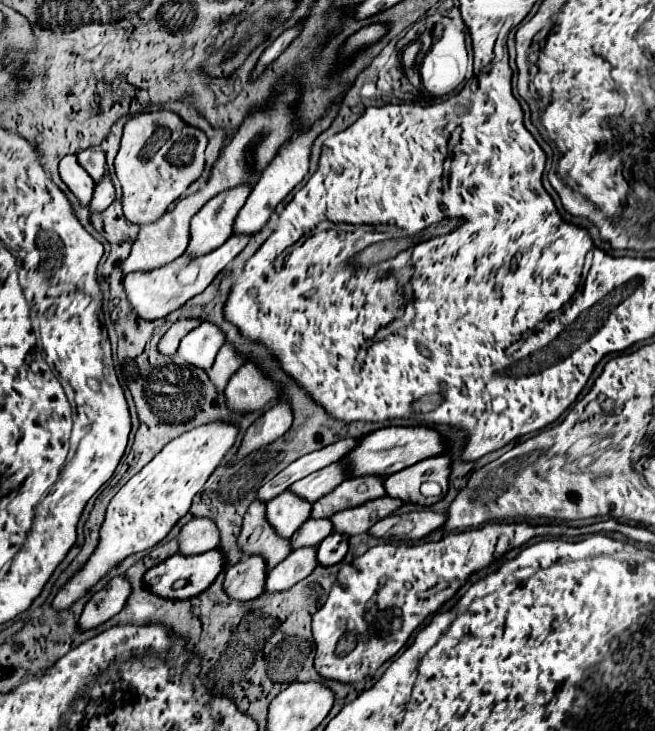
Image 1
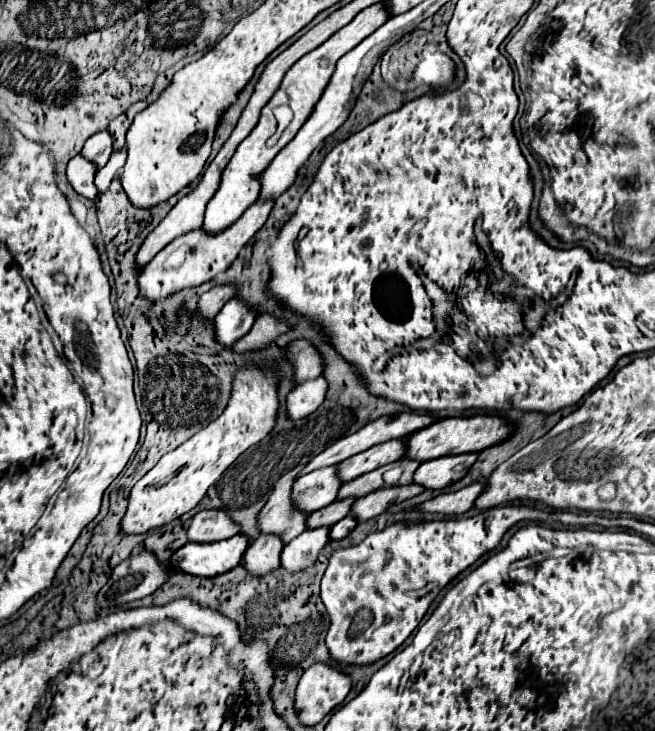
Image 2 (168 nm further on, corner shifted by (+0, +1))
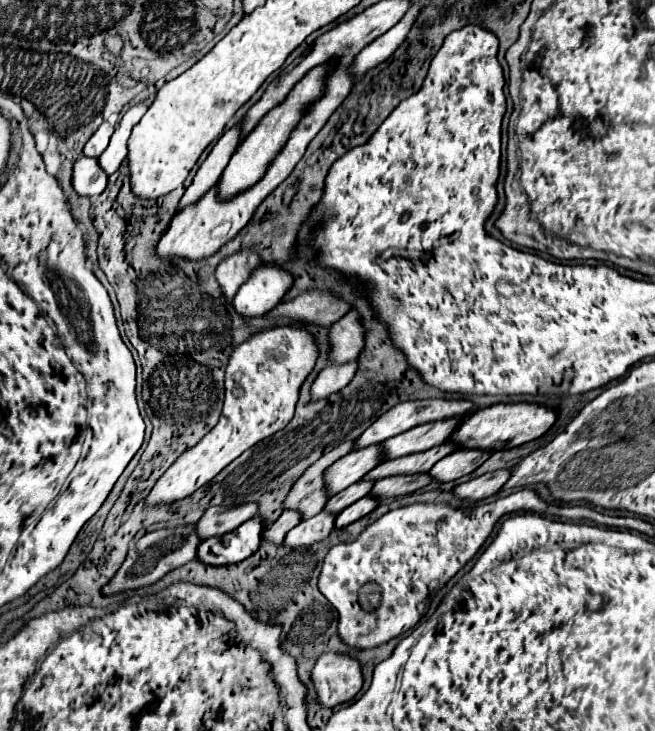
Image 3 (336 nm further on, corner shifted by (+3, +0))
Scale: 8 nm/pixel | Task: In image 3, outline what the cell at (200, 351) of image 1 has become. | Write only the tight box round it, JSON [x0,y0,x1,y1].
[232,266,292,320]

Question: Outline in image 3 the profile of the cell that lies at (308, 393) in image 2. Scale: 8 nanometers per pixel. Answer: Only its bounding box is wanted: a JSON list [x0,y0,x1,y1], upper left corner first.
[310,362,356,400]

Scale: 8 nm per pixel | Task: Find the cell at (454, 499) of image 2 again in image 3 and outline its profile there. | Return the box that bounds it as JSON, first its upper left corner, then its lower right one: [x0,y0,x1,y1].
[452,470,510,502]

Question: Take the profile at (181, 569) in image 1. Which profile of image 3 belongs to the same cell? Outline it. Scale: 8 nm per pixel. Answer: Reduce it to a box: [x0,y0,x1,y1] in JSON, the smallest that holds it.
[198,516,262,566]

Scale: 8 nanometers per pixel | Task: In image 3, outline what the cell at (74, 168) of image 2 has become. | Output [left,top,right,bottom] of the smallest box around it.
[72,156,108,198]

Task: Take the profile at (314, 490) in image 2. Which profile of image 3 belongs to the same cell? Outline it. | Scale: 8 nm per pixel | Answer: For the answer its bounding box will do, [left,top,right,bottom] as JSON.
[324,446,380,496]

